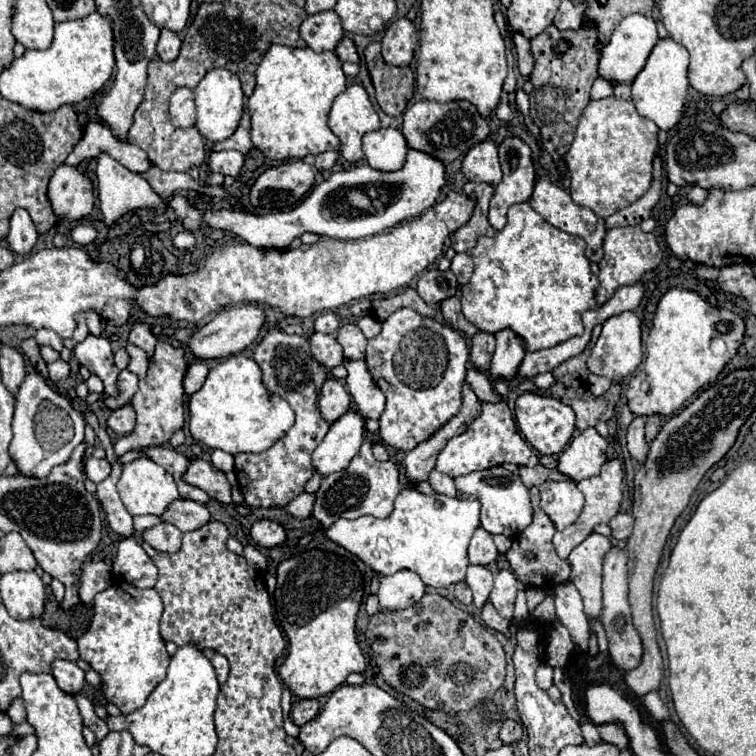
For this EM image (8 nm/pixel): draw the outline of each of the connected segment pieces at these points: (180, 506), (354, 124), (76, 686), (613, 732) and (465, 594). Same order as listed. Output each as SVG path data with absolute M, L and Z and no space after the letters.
M176 499L162 515L162 521L176 525L182 533L196 531L210 521L210 513L204 505L190 499Z
M350 85L334 99L328 127L340 139L340 155L348 163L364 159L362 137L368 131L380 129L380 121L362 85Z
M54 659L52 661L52 677L56 679L58 687L70 695L76 695L82 687L84 687L84 671L72 663L72 661L64 661L64 659Z
M602 724L598 728L601 737L605 742L616 745L620 750L628 748L628 736L620 724Z
M466 581L456 583L456 587L454 587L454 597L456 597L460 603L466 603L466 605L472 603L472 591L468 589Z

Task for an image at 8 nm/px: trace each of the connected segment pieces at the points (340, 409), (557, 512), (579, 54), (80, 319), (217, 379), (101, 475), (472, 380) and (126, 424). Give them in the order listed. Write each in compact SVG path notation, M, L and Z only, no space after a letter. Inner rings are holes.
M326 379L324 387L320 389L320 415L328 423L338 421L352 405L352 397L348 389L336 381L336 379Z
M544 481L539 487L540 507L558 531L572 525L584 507L584 495L576 481Z
M550 25L532 39L532 53L536 65L530 75L530 83L534 85L534 91L530 93L530 117L534 125L540 129L542 145L550 153L562 177L566 175L564 155L568 153L574 141L578 119L590 101L590 87L598 77L596 69L598 69L600 51L596 49L596 45L598 45L598 31L590 25L584 25L578 31L560 31L554 25ZM558 39L566 39L572 45L572 49L564 53L564 57L558 57L554 53Z
M78 313L74 319L76 319L76 329L74 329L74 335L72 335L72 339L74 339L76 343L80 343L80 341L84 341L84 337L88 335L86 317L84 317L84 313Z
M232 355L224 363L210 369L206 383L200 391L190 395L188 399L188 413L190 413L190 433L196 441L212 447L222 449L226 453L262 453L270 449L274 443L278 443L288 429L294 425L294 411L288 405L286 399L266 389L262 381L262 369L260 365L246 357L246 355Z
M96 457L88 459L88 463L86 463L86 475L94 483L104 481L110 475L110 463L108 463L108 459L96 459Z
M468 367L466 383L472 387L472 391L478 395L480 401L496 401L496 393L492 391L492 383L482 371L474 371L474 367Z
M124 405L122 409L116 409L110 413L108 427L116 435L128 435L134 429L134 421L136 421L136 413L134 413L132 405Z

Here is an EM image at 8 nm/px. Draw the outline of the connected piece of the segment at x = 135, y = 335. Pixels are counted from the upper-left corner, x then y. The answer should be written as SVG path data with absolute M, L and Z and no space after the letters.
M136 321L136 323L132 325L132 331L130 331L128 341L134 343L134 345L138 345L140 349L144 349L144 351L148 353L148 357L150 357L150 355L152 355L152 349L154 349L154 345L156 345L158 339L152 335L148 323L144 323L144 321Z

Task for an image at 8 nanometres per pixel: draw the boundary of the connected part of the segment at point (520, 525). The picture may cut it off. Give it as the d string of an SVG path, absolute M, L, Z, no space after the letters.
M490 467L484 471L474 471L462 477L456 477L456 489L462 495L476 495L482 503L482 513L480 513L480 525L490 533L490 535L506 535L510 539L516 537L522 529L526 529L532 523L532 505L530 505L530 495L526 485L522 483L518 473L510 473L504 467Z

